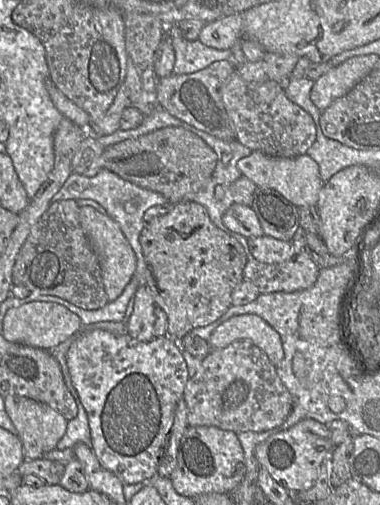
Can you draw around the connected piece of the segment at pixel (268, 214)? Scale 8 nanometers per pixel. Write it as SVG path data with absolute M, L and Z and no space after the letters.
M257 186L250 207L264 235L291 241L299 230L298 207L274 189Z

